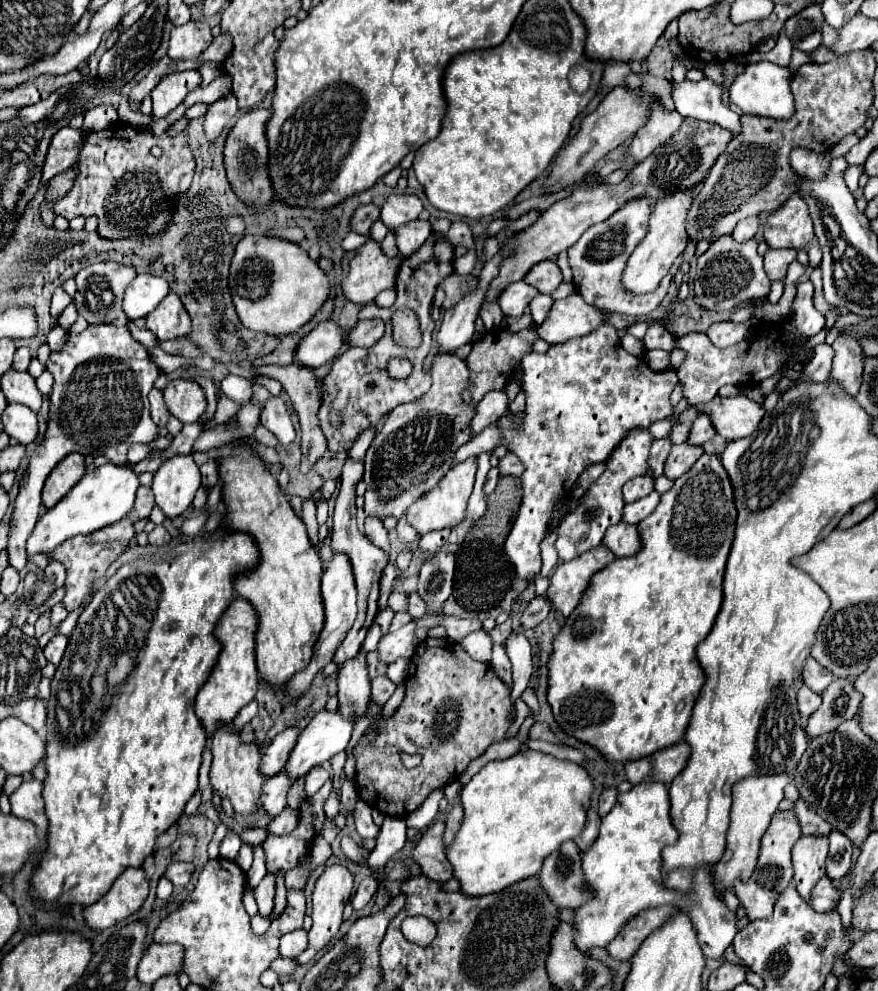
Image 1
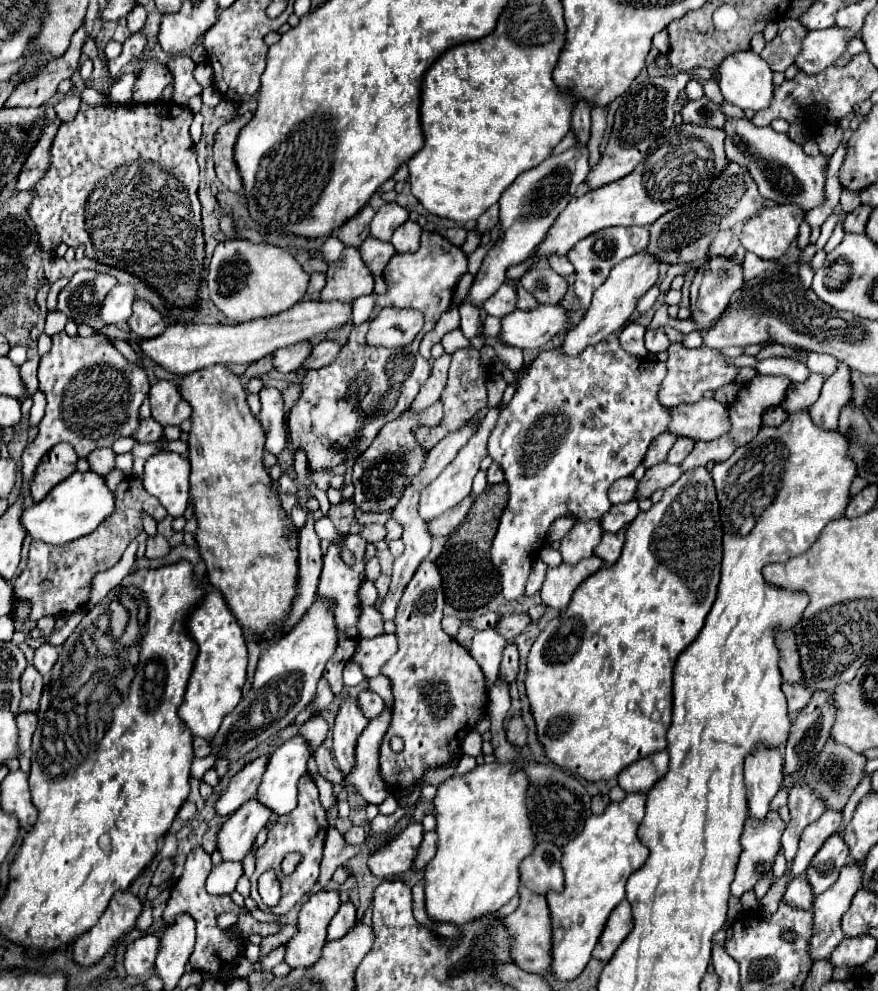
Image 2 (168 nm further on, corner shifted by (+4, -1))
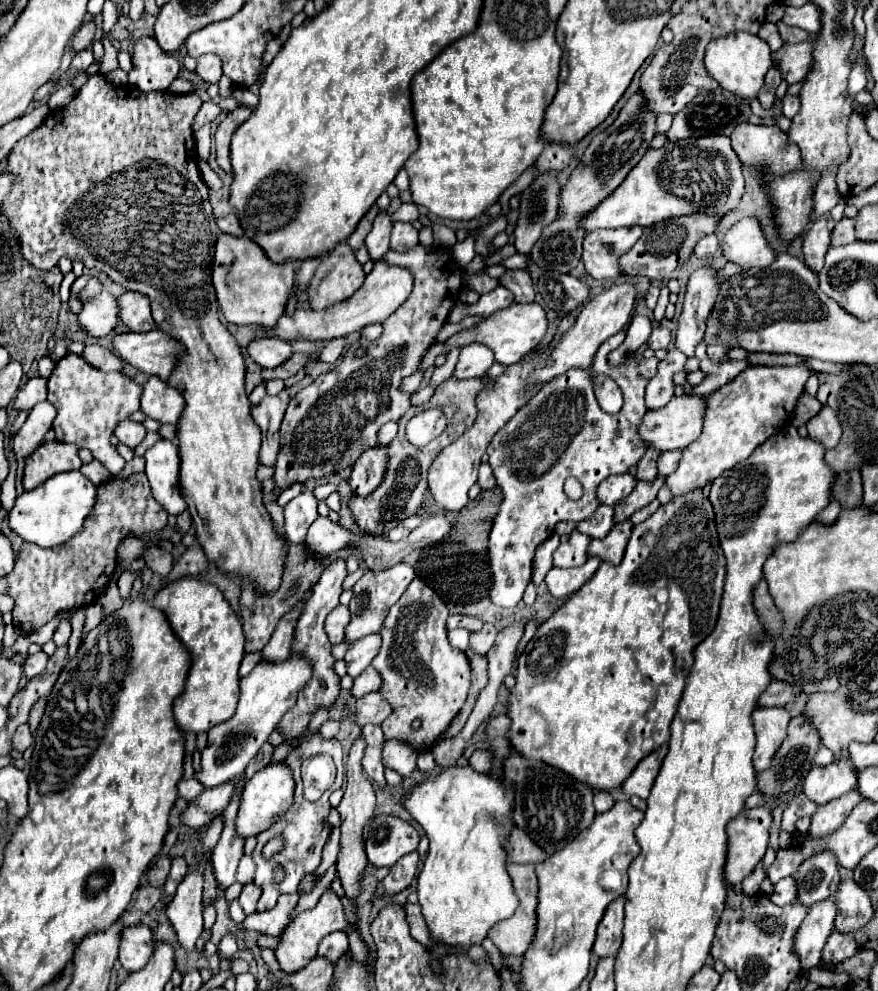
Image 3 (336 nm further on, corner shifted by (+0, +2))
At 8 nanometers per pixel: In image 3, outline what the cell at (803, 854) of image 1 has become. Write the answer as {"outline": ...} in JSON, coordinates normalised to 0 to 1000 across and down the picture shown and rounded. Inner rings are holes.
{"outline":[[[970,797],[943,811],[938,811],[925,825],[925,831],[923,831],[923,838],[920,842],[923,844],[945,844],[948,840],[952,840],[952,836],[957,836],[957,831],[961,831],[966,819],[970,819],[970,815],[982,809],[982,803],[977,797]]]}

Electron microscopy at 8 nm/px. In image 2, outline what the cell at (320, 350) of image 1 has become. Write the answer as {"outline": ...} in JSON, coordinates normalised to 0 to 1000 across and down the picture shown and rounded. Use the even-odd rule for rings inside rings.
{"outline":[[[339,346],[339,348],[330,348],[330,350],[319,350],[310,356],[312,360],[312,372],[319,376],[330,376],[342,372],[342,366],[351,360],[351,356],[355,354],[353,346]]]}

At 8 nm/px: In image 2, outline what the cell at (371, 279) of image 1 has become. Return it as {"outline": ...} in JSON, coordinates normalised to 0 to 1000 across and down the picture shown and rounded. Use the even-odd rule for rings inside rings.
{"outline":[[[394,249],[387,259],[378,282],[364,294],[364,304],[403,304],[412,298],[421,298],[426,292],[426,280],[410,261],[410,253]]]}

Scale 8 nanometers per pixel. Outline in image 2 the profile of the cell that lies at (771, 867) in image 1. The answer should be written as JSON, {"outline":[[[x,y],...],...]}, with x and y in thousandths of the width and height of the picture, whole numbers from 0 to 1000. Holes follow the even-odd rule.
{"outline":[[[875,818],[875,822],[870,826],[859,826],[859,824],[852,824],[850,830],[847,830],[847,839],[845,839],[845,845],[843,845],[843,853],[845,853],[845,861],[843,861],[843,867],[841,867],[841,873],[838,873],[838,887],[834,889],[834,903],[836,905],[845,905],[845,901],[854,899],[861,889],[879,877],[879,871],[882,871],[882,865],[888,857],[888,843],[893,841],[895,832],[891,830],[886,818]]]}

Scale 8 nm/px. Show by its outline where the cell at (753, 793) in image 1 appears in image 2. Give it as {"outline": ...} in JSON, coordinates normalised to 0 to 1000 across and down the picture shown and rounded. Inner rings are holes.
{"outline":[[[863,752],[847,768],[847,786],[852,798],[852,818],[861,826],[870,826],[877,818],[879,804],[891,792],[891,762],[882,754]]]}

